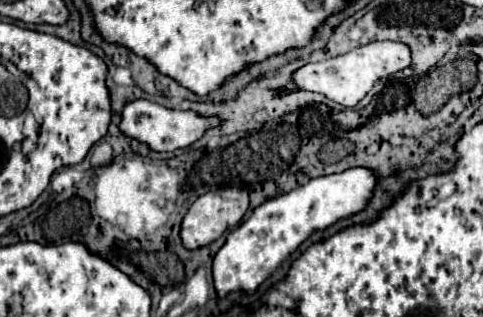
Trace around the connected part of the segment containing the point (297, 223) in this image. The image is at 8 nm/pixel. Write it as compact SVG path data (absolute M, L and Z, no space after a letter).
M356 167L344 173L310 179L306 185L258 205L246 223L242 221L228 233L226 243L214 257L214 285L218 295L224 297L230 291L256 291L258 285L268 279L276 267L310 237L312 231L326 229L334 221L364 209L372 195L374 183L376 179L372 171Z

